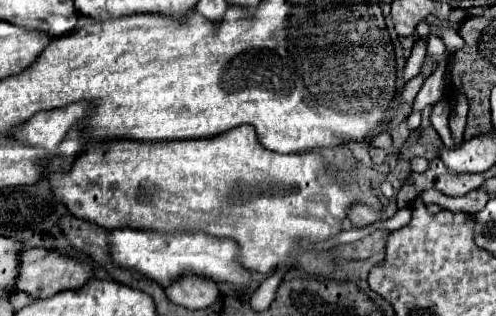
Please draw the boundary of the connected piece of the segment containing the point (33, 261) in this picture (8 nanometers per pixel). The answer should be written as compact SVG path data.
M38 246L38 248L30 248L28 252L22 254L22 268L20 268L20 278L16 282L16 290L30 294L34 300L48 298L62 290L78 290L92 276L94 276L94 268L90 264L68 258L56 250L48 250L46 246Z

